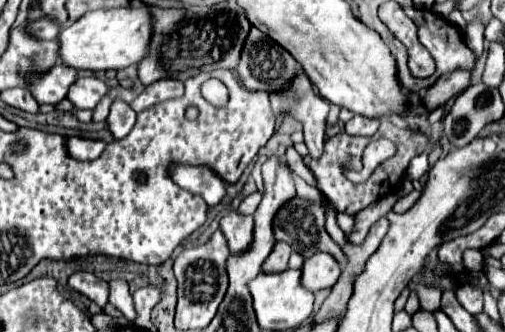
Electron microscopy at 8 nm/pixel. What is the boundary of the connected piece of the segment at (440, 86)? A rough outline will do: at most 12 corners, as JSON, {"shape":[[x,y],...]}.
{"shape":[[471,71],[441,75],[423,93],[429,111],[445,105],[469,87]]}

